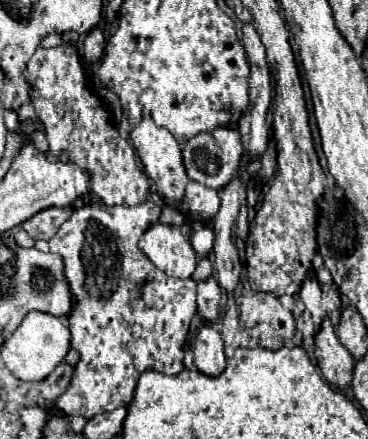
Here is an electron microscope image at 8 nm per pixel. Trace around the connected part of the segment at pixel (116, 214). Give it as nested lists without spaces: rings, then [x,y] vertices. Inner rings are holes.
[[[151,198],[139,202],[137,206],[105,206],[99,202],[91,202],[73,208],[71,216],[49,240],[51,252],[61,254],[65,260],[65,276],[73,292],[73,308],[69,314],[71,346],[81,354],[73,376],[73,392],[77,394],[81,388],[87,388],[85,378],[89,376],[89,388],[101,392],[103,388],[111,390],[111,384],[115,384],[115,394],[123,396],[127,404],[127,398],[131,400],[131,396],[135,396],[137,378],[143,372],[155,370],[163,374],[179,374],[183,370],[183,340],[187,336],[191,316],[195,314],[195,280],[167,276],[165,272],[155,268],[155,264],[151,264],[151,260],[139,250],[139,236],[145,232],[147,226],[155,224],[157,220],[159,206]]]

